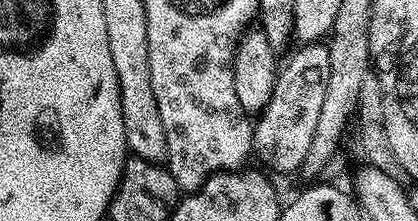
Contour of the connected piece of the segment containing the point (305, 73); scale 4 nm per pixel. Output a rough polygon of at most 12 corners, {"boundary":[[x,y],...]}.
{"boundary":[[305,43],[279,68],[254,119],[269,172],[299,172],[330,77],[330,53]]}

